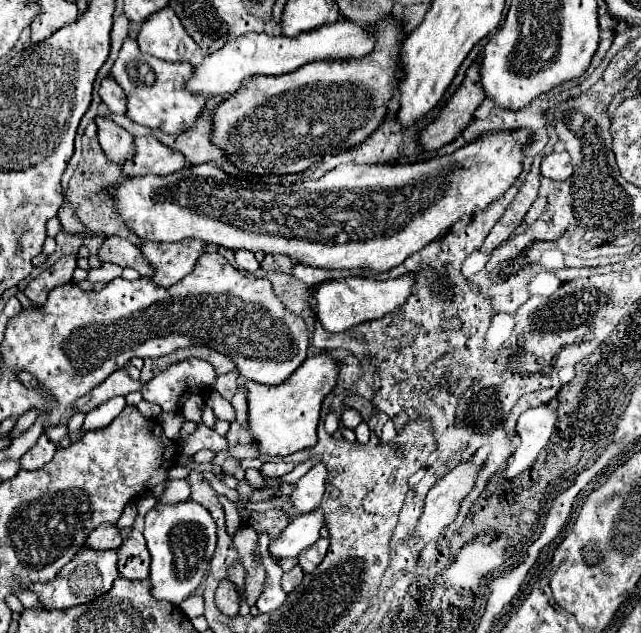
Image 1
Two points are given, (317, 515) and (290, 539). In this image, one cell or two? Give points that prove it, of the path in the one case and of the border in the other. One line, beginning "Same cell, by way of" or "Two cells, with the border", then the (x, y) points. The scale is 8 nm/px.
Same cell, by way of (306, 532)

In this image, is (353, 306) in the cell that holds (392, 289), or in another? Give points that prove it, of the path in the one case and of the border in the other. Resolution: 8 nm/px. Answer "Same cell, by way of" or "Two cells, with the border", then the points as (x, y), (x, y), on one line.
Same cell, by way of (375, 302)

